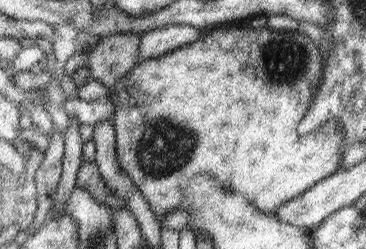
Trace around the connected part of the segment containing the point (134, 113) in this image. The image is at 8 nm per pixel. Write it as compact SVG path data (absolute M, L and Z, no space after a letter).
M248 25L245 28L243 26L239 26L239 28L219 28L219 30L213 30L213 32L207 32L207 34L201 35L201 38L195 39L193 43L172 50L167 54L163 54L163 56L139 61L123 79L119 79L115 86L111 88L113 93L109 97L115 103L114 118L111 122L114 125L116 134L119 167L141 189L143 197L149 201L159 220L166 212L172 209L180 209L180 206L183 205L183 199L187 195L187 183L195 175L205 175L205 173L213 175L225 189L243 194L247 201L251 201L260 212L275 214L281 205L285 205L287 201L298 197L301 193L305 193L306 190L309 190L313 185L317 185L327 175L337 172L346 153L346 148L343 147L346 140L344 125L336 122L336 120L321 124L309 135L303 136L298 132L301 122L306 118L308 111L311 110L323 78L323 56L321 56L321 50L313 44L313 40L309 40L307 35L299 31L277 31L269 29L267 26L260 29Z

